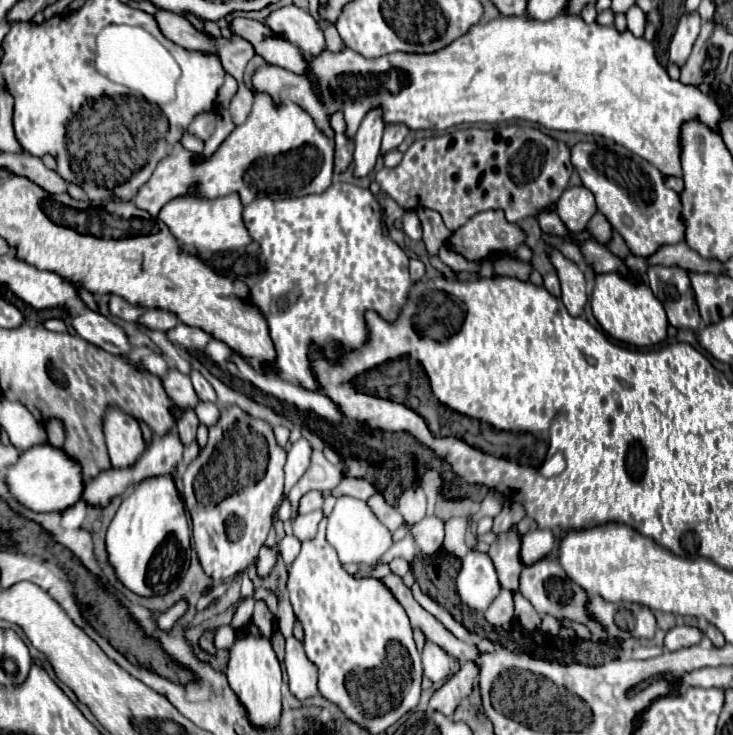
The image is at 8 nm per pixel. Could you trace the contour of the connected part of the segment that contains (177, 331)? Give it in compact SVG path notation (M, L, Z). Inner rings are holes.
M178 324L174 330L168 332L168 338L174 344L190 348L190 350L204 350L212 336L208 332L204 332L202 328L192 328L188 324Z

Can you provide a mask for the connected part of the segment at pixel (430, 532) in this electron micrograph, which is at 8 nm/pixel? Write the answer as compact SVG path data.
M428 516L422 522L410 526L412 536L418 542L418 548L426 556L434 556L436 552L442 550L444 544L444 522L436 516Z

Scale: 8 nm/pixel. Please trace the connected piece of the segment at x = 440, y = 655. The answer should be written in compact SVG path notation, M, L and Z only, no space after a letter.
M438 644L424 646L422 652L422 664L424 664L424 676L428 676L432 682L440 682L450 674L450 656L444 652Z

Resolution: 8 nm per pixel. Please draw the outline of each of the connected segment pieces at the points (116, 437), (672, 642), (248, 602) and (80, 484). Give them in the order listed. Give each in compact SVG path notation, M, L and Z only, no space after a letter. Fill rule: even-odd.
M108 406L104 416L104 436L112 460L112 468L132 466L146 450L138 420L120 408Z
M674 626L668 630L664 644L668 650L680 650L680 648L692 648L700 644L704 638L704 630L698 626Z
M246 598L240 602L236 614L234 614L234 620L232 620L232 626L234 628L244 628L250 624L252 620L252 608L254 608L254 600L252 598Z
M52 444L32 446L22 452L18 462L8 468L6 484L14 498L34 512L62 512L82 500L84 492L84 474L80 462L62 448L54 448Z

